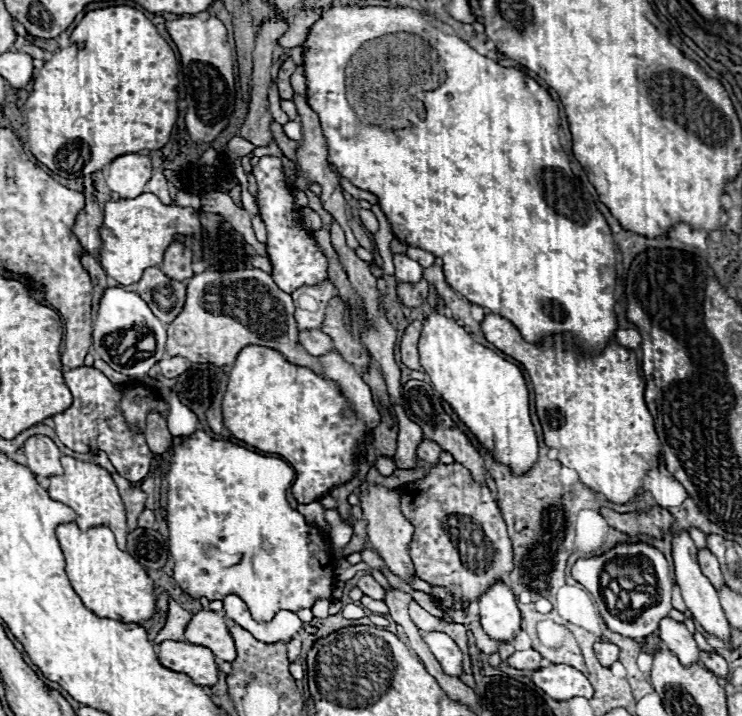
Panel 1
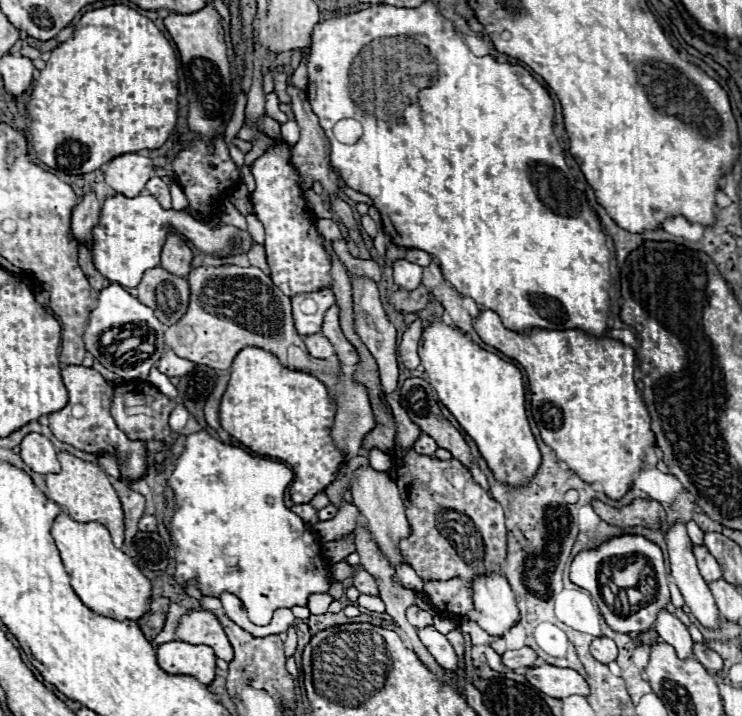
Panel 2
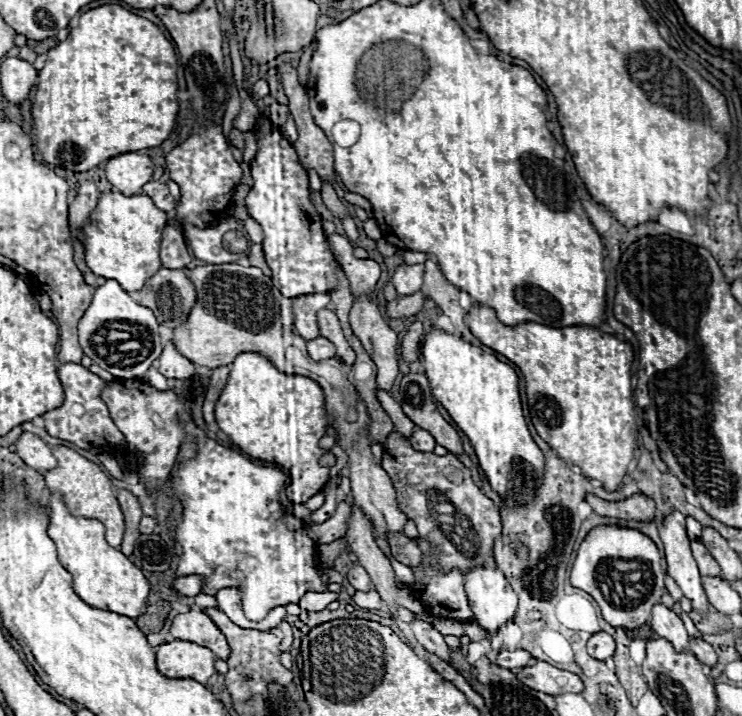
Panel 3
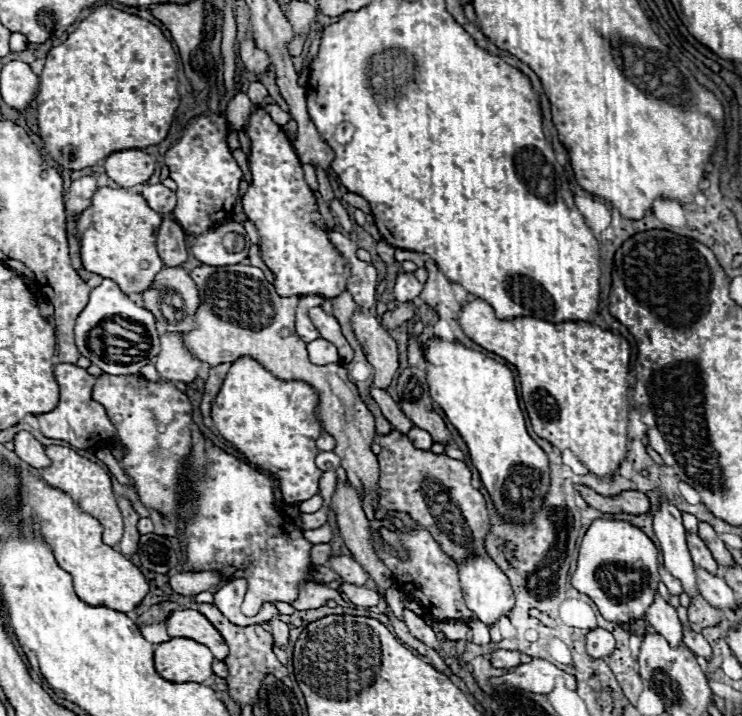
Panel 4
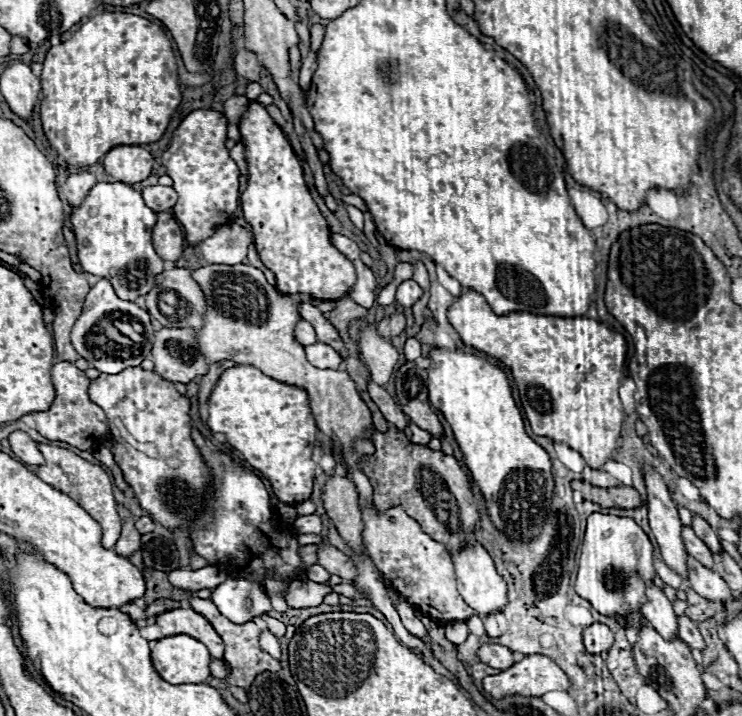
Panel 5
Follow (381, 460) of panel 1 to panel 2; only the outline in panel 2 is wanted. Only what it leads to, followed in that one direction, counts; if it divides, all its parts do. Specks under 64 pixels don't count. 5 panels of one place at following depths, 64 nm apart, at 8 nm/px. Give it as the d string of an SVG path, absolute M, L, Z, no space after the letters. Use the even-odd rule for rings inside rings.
M376 448L369 452L369 463L372 468L381 472L388 472L393 462L391 456Z

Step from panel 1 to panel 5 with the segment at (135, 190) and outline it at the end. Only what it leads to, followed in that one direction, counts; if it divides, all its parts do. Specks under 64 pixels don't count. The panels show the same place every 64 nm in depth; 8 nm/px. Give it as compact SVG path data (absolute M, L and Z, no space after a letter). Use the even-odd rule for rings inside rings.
M118 146L104 156L102 164L118 182L138 184L152 174L154 158L140 146Z

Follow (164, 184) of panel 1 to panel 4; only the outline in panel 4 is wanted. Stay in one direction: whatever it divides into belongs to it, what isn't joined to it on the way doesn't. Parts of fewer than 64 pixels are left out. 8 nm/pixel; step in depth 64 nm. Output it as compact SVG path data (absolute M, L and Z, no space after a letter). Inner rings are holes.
M144 184L142 196L148 200L150 208L154 208L156 212L162 212L162 214L172 212L176 206L176 194L170 188L166 188L164 184Z

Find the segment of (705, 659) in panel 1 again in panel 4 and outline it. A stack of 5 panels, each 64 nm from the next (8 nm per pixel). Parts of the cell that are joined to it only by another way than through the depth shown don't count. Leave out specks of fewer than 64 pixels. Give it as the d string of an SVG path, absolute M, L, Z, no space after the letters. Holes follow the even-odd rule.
M684 628L684 644L696 654L696 656L702 656L706 660L712 658L712 648L710 644L704 640L704 636L700 632L694 632L694 630L688 630Z

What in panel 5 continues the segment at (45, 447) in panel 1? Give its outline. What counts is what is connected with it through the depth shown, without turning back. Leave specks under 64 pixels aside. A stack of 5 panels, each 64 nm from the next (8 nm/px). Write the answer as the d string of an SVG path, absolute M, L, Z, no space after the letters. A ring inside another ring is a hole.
M18 430L18 432L12 432L10 438L10 448L12 452L26 464L32 464L32 466L42 466L46 460L44 456L38 452L38 442L34 442L26 432Z

